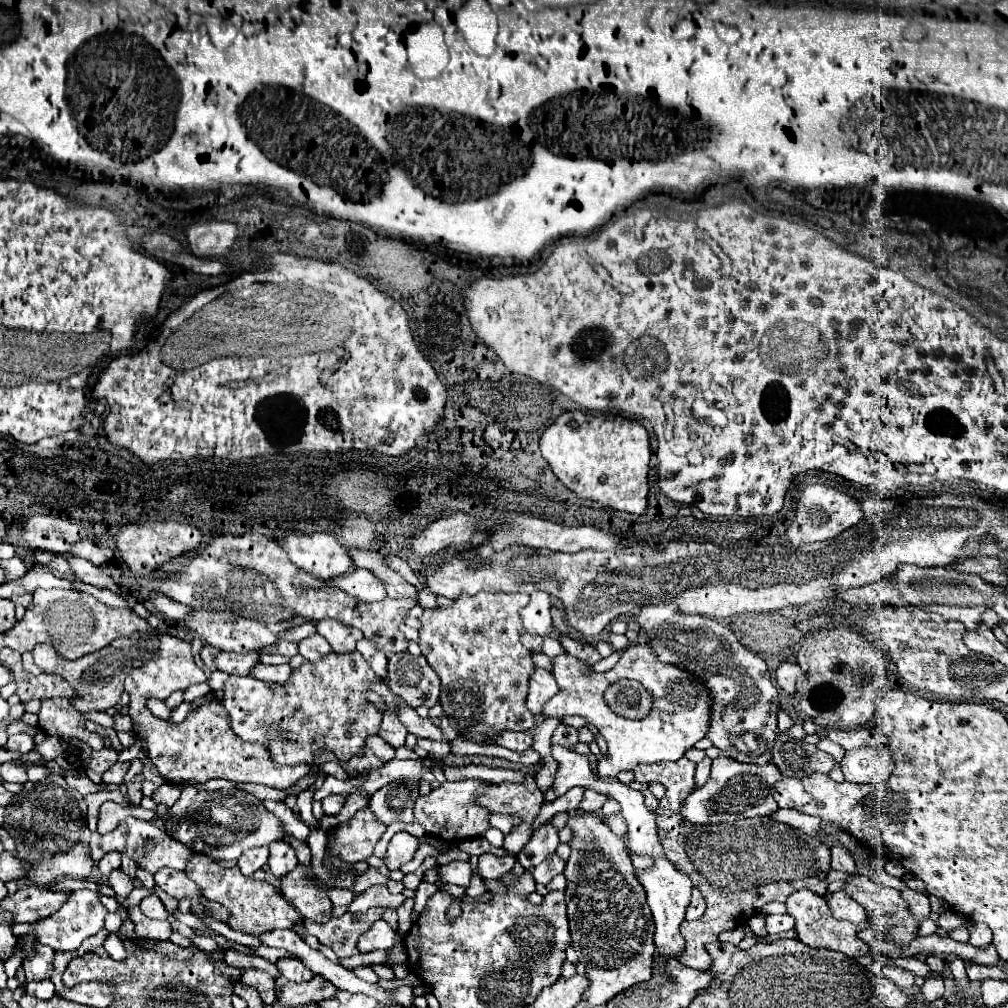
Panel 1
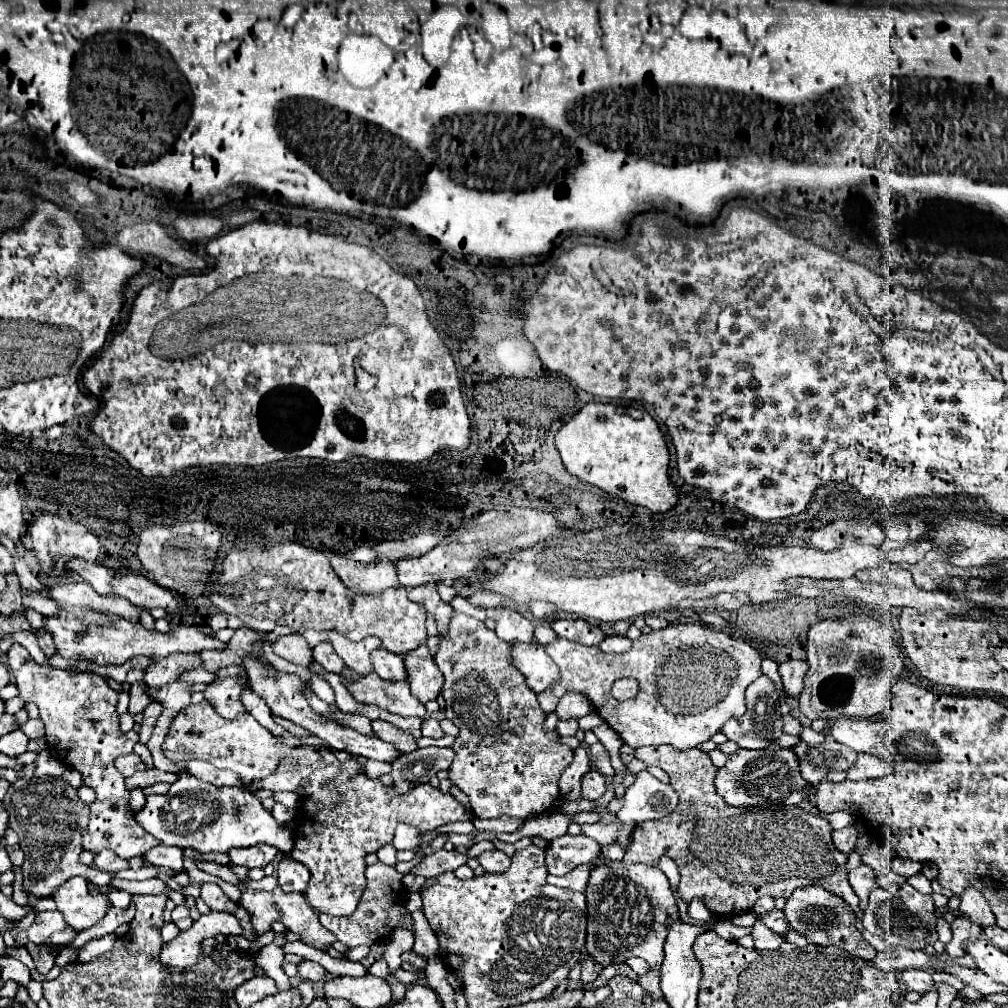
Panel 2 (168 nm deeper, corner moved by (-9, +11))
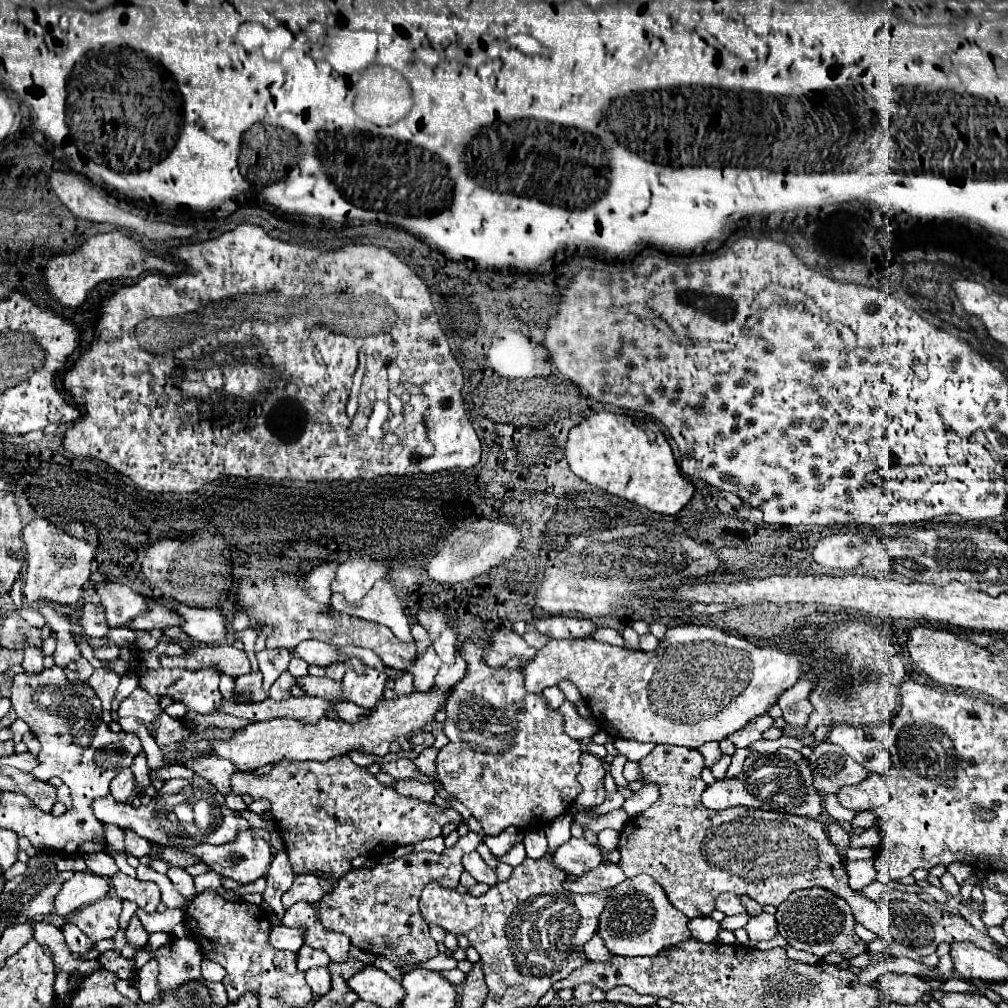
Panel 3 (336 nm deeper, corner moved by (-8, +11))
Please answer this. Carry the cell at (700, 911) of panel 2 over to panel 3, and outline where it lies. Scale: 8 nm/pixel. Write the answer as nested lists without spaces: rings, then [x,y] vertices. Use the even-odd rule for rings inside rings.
[[[695,917],[689,921],[691,937],[703,943],[715,943],[717,933],[719,933],[719,923],[713,921],[711,917]]]

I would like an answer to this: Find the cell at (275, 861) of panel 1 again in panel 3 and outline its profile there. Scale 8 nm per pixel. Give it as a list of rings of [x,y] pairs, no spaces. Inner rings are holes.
[[[299,875],[299,877],[295,877],[293,887],[283,895],[283,905],[285,905],[285,909],[289,909],[293,903],[299,903],[299,901],[315,905],[327,893],[331,893],[331,889],[325,889],[315,875]]]

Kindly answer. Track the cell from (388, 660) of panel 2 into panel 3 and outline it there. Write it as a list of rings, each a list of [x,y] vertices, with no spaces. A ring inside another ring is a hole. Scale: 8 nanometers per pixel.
[[[405,673],[403,677],[395,679],[395,689],[393,689],[397,695],[411,695],[413,689],[413,675],[411,673]]]

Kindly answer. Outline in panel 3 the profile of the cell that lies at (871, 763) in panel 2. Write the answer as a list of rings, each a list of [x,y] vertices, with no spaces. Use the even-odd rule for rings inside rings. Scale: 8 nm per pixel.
[[[871,773],[863,783],[843,787],[837,793],[837,799],[845,809],[853,809],[853,811],[861,813],[861,811],[885,805],[889,799],[889,791],[883,781],[883,775]]]

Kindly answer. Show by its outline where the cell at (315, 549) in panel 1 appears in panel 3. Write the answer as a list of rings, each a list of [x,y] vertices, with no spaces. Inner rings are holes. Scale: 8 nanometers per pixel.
[[[387,579],[375,583],[375,593],[367,593],[359,603],[349,603],[343,599],[341,593],[333,593],[331,607],[339,613],[363,617],[367,621],[375,621],[379,625],[389,627],[401,643],[413,641],[409,631],[409,621],[403,613],[403,607],[395,595],[391,581]]]

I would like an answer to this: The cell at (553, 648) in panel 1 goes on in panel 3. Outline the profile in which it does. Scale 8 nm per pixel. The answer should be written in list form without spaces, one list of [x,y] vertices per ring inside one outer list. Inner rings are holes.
[[[527,631],[527,633],[523,635],[523,639],[525,639],[531,647],[537,647],[537,651],[539,651],[539,649],[543,649],[543,647],[547,645],[547,641],[549,641],[549,637],[539,635],[537,631]]]

